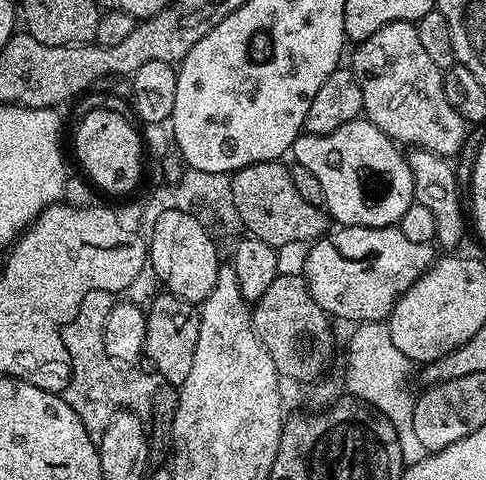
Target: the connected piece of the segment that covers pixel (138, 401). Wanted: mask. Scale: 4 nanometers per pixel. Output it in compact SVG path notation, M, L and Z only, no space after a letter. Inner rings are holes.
M70 323L62 328L62 343L70 354L72 373L64 392L66 404L84 421L90 435L102 435L118 411L138 414L150 407L150 379L122 375L113 369L102 350L102 323Z

